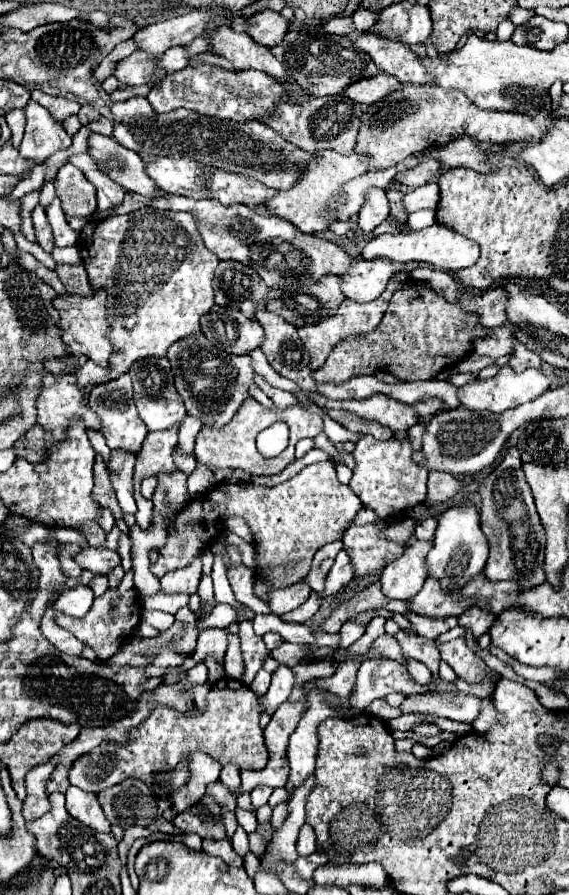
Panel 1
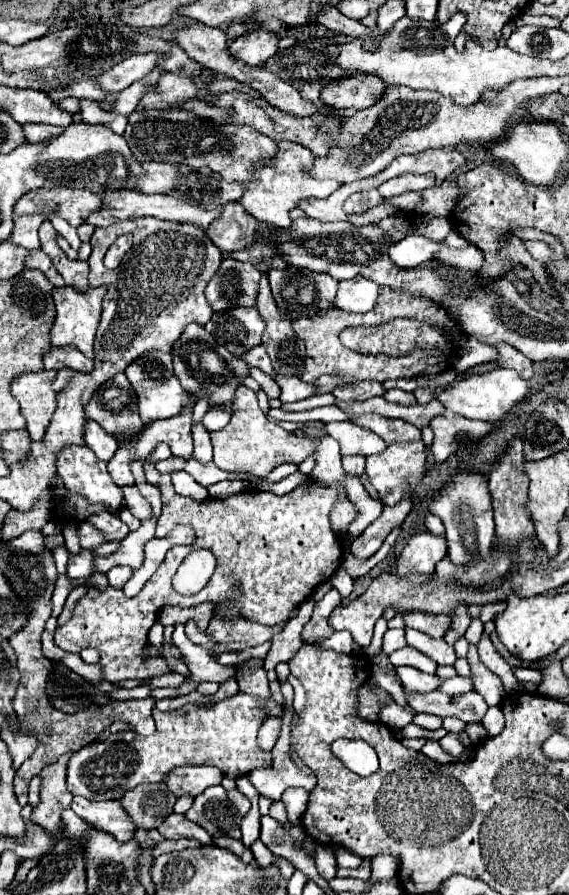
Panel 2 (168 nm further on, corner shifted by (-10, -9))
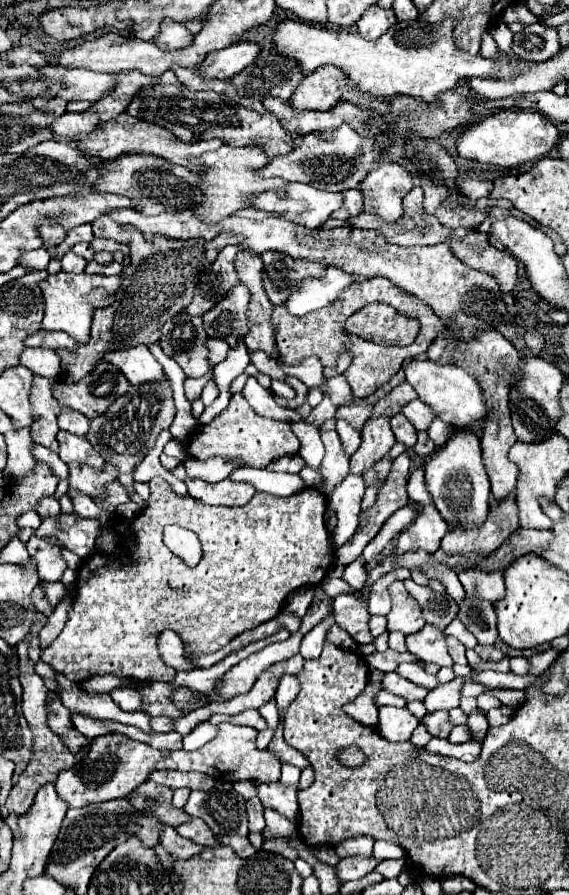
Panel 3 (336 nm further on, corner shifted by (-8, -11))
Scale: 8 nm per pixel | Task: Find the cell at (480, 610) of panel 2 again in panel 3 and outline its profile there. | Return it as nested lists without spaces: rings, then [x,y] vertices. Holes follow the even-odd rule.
[[[467,569],[459,575],[459,581],[469,597],[479,597],[491,605],[501,601],[505,595],[503,573],[481,573],[477,569]]]

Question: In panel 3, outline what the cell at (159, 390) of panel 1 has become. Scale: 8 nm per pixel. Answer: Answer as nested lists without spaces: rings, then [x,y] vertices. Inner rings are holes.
[[[137,345],[123,351],[113,351],[105,355],[105,361],[113,363],[131,385],[143,383],[163,383],[165,373],[163,367],[157,363],[153,353],[147,345]]]

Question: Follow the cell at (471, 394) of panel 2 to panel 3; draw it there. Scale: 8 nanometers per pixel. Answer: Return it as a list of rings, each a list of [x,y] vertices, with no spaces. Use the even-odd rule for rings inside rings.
[[[411,361],[405,367],[405,375],[407,383],[411,383],[417,391],[419,399],[425,401],[445,423],[465,429],[473,421],[483,421],[487,417],[487,403],[479,379],[475,379],[475,375],[467,373],[465,369],[455,365],[437,365],[433,361]]]

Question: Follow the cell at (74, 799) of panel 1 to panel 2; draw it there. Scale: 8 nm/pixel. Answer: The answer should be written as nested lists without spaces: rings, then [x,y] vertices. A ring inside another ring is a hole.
[[[75,797],[71,809],[83,821],[95,825],[105,833],[111,833],[115,839],[129,841],[135,835],[137,827],[119,801],[89,801],[83,797]]]

